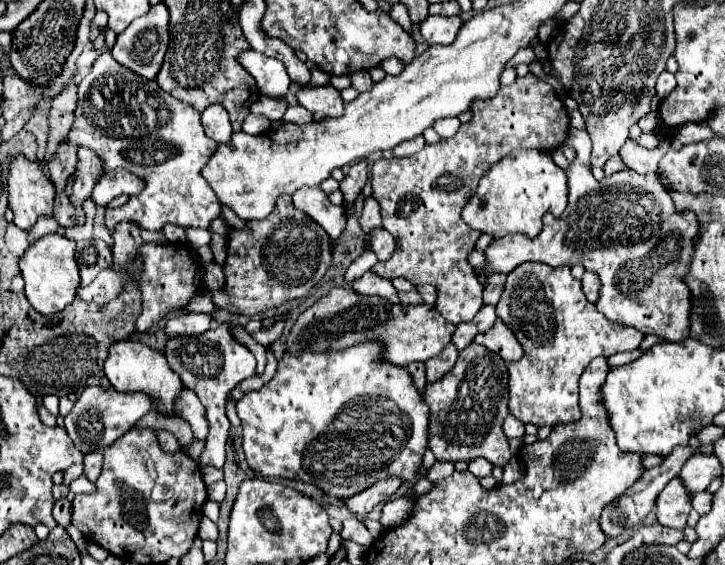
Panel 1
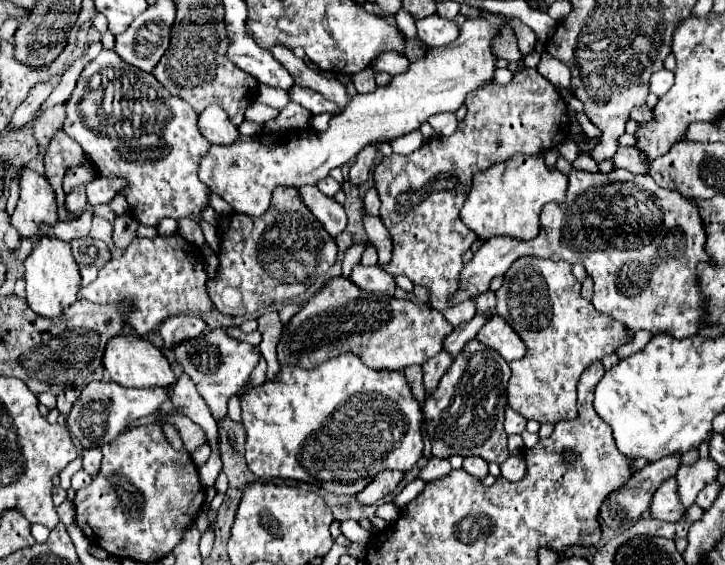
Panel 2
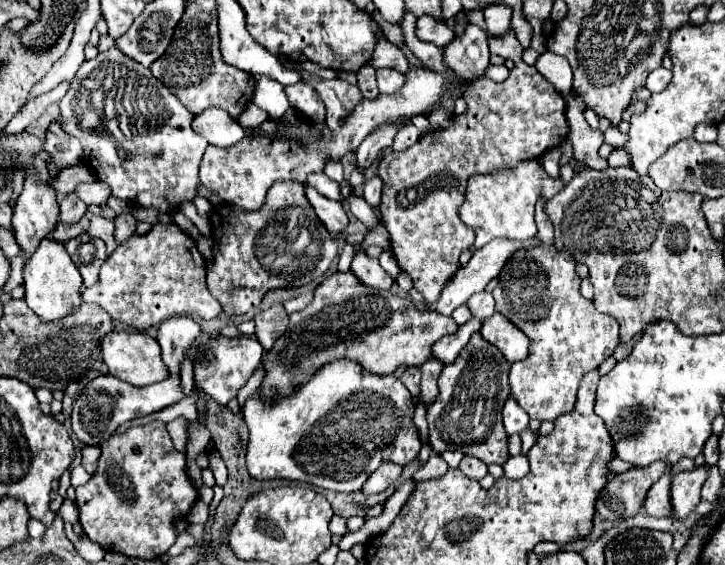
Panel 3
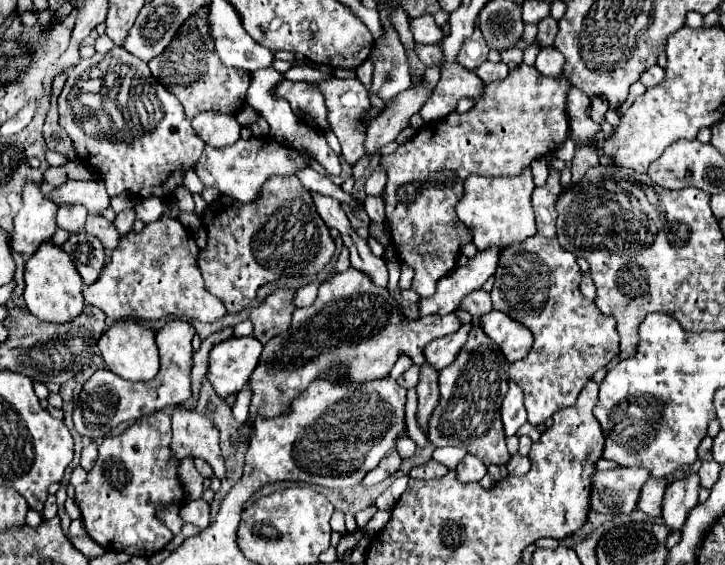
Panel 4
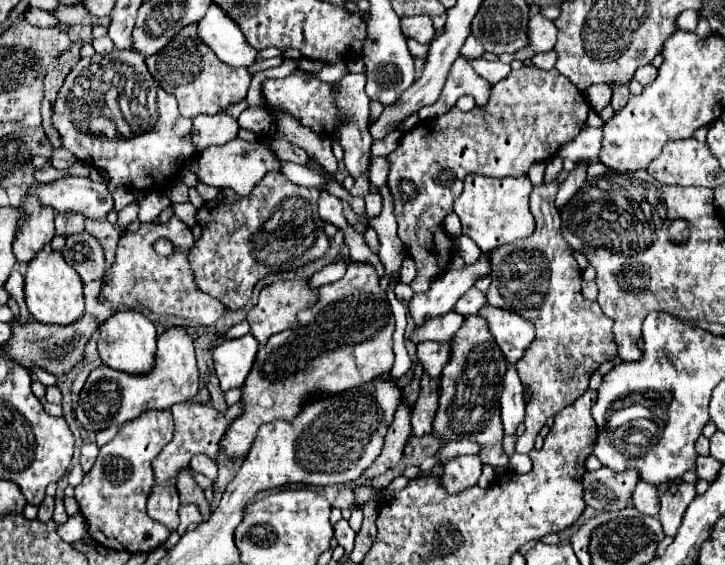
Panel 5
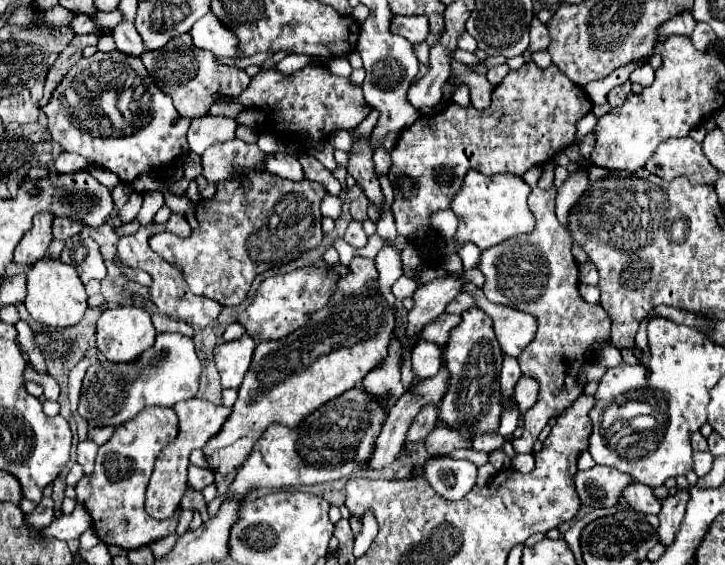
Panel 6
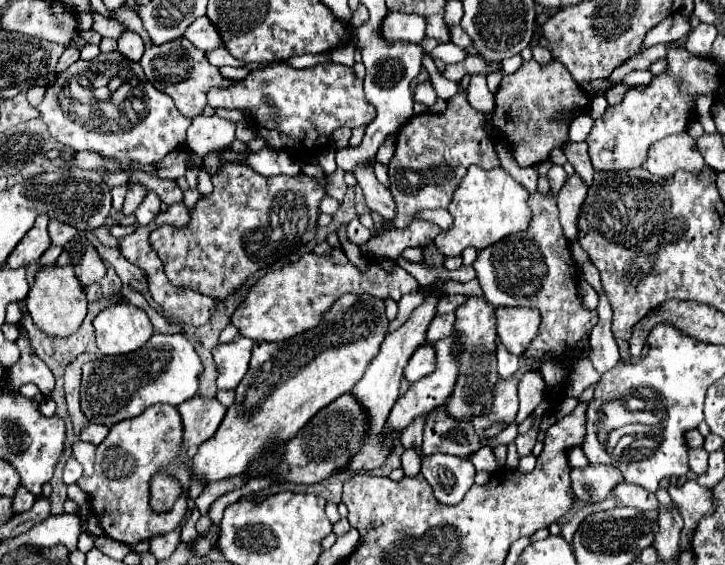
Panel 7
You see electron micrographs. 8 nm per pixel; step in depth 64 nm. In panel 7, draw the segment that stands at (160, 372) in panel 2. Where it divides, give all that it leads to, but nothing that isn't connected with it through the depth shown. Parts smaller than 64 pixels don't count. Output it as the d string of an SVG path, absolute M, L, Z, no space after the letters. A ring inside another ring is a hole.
M112 304L94 318L96 346L104 356L130 354L144 346L154 326L148 314L132 304Z

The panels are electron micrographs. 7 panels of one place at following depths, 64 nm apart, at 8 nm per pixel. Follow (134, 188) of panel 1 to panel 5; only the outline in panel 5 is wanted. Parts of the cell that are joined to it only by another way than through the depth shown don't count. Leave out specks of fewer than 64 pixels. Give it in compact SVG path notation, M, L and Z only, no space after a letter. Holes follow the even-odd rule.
M62 178L52 184L32 186L28 194L36 194L40 202L52 206L56 212L82 212L88 218L102 220L112 210L112 194L104 182L90 178Z

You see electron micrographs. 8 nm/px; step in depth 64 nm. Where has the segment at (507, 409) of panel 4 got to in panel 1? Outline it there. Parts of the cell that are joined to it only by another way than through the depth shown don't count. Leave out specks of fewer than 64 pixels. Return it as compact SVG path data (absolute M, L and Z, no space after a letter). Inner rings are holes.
M508 416L504 420L504 434L506 434L508 440L512 440L512 438L524 438L524 424L518 422L518 418Z

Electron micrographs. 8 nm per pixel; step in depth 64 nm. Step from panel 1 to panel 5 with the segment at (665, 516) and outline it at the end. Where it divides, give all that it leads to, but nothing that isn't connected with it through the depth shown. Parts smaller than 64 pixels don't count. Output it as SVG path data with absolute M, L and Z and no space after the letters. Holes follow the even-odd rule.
M638 482L634 496L632 496L634 508L640 510L646 516L658 516L660 510L660 492L658 486L652 486L650 482Z

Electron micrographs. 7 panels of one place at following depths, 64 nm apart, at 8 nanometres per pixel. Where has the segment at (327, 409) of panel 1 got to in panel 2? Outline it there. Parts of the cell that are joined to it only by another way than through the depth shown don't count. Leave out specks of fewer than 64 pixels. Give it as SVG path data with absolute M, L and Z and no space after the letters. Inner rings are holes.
M342 354L314 370L282 366L272 382L264 382L240 396L242 424L246 428L246 462L258 476L292 478L322 486L332 494L354 496L372 482L380 470L410 472L422 458L422 406L414 398L404 372L372 370L356 354Z

